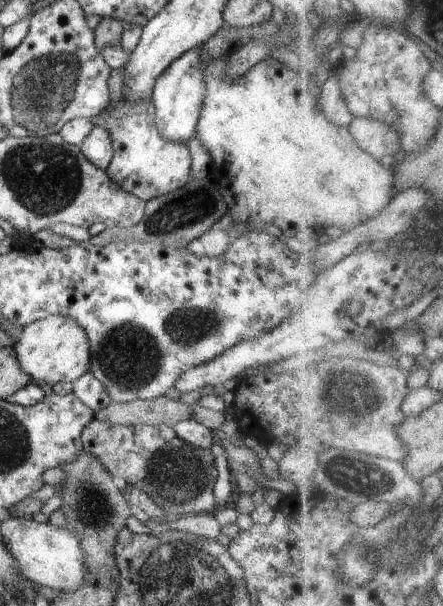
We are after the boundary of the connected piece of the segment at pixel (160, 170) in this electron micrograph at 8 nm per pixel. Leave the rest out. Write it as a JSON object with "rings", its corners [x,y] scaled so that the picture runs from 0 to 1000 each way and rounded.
{"rings":[[[275,162],[264,172],[246,172],[203,200],[237,211],[251,224],[257,257],[237,281],[246,295],[280,317],[327,333],[411,310],[433,294],[436,254],[420,238],[368,231],[350,208],[348,183],[343,162],[309,172],[291,172],[287,162]]]}

